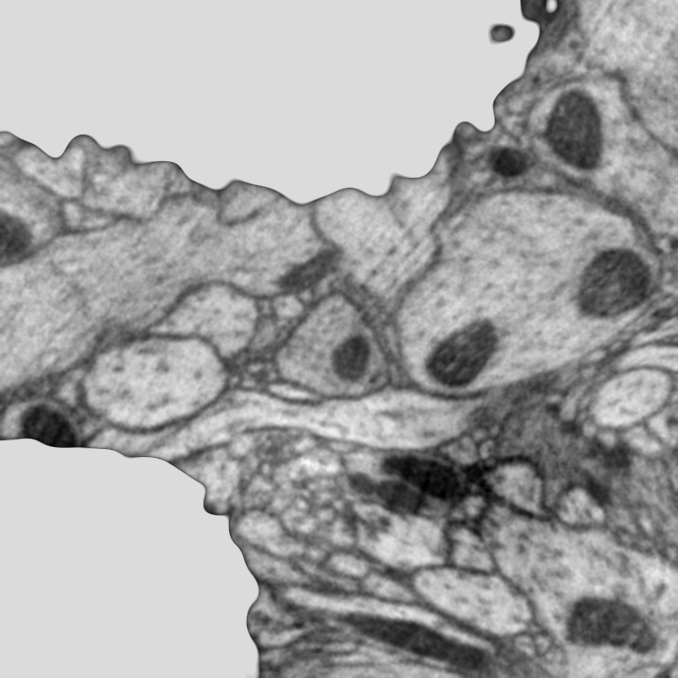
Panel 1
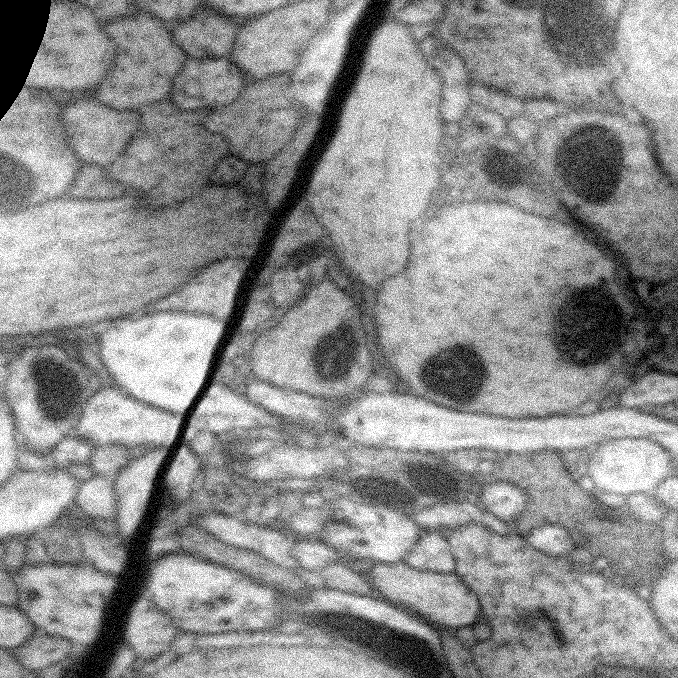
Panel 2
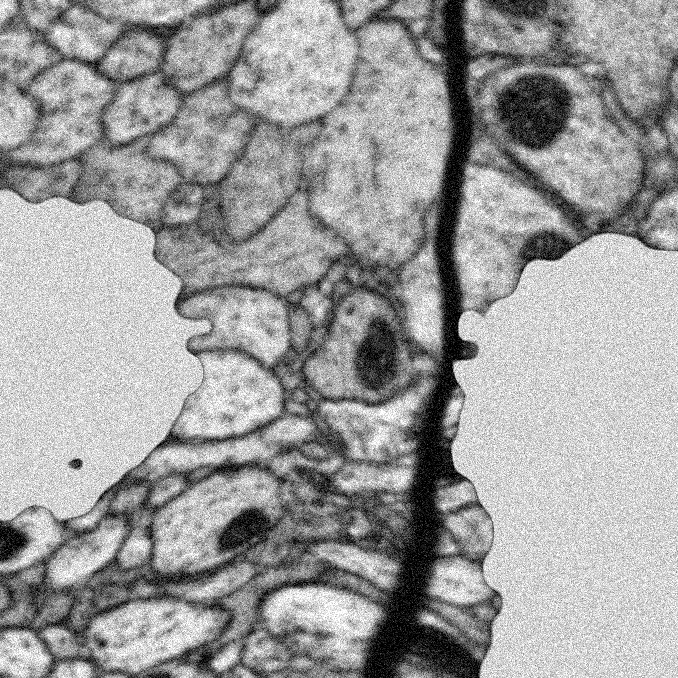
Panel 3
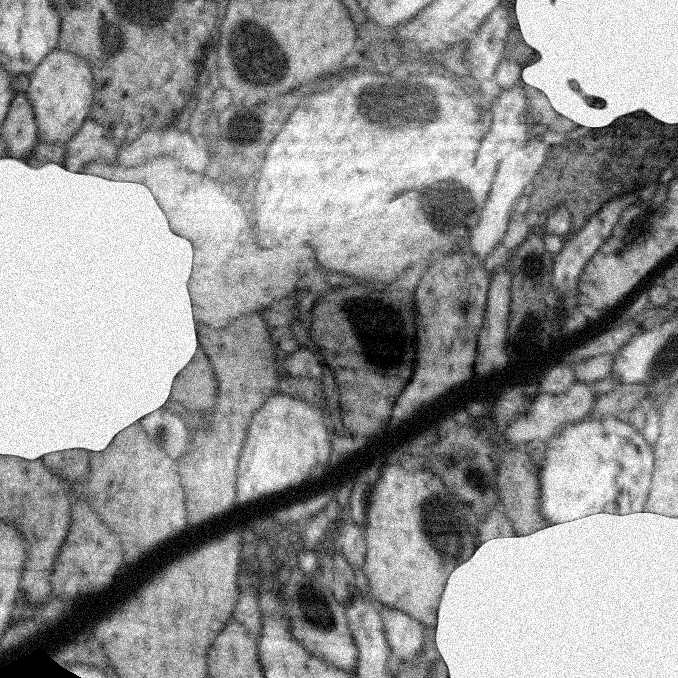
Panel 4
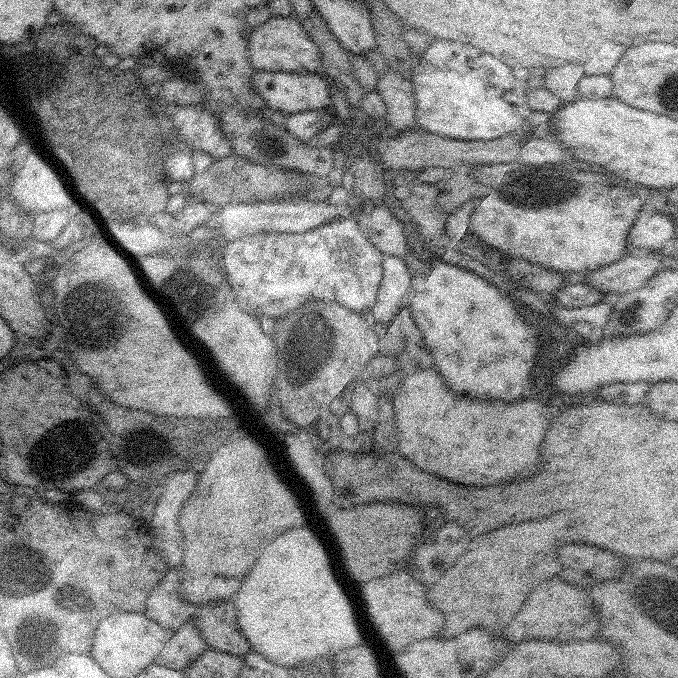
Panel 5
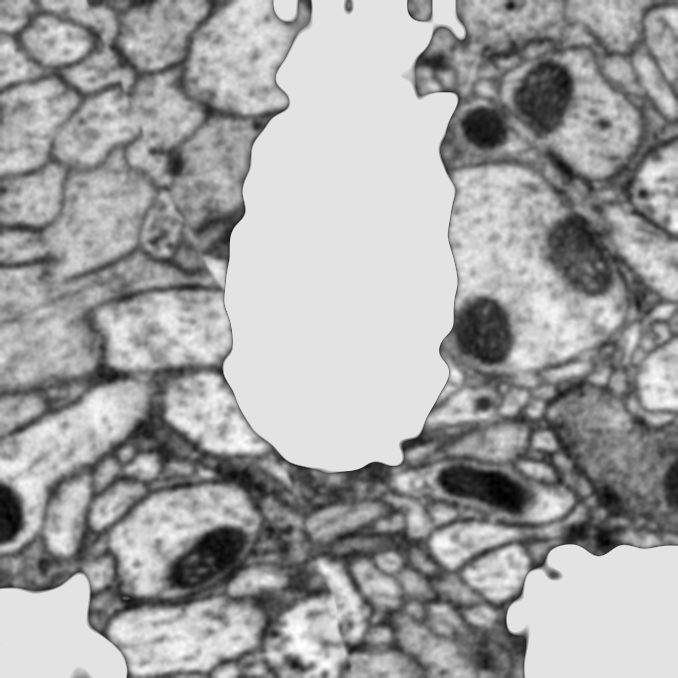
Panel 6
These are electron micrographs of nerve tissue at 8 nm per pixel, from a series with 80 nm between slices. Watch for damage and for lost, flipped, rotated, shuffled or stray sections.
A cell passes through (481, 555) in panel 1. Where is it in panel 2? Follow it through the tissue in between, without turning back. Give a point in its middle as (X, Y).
(433, 555)

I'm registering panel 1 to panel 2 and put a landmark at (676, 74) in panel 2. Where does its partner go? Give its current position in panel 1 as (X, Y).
(635, 22)

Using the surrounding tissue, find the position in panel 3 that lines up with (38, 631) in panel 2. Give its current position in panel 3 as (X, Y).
(94, 674)

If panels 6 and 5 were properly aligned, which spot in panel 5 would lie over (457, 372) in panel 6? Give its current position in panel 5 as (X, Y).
(225, 265)

